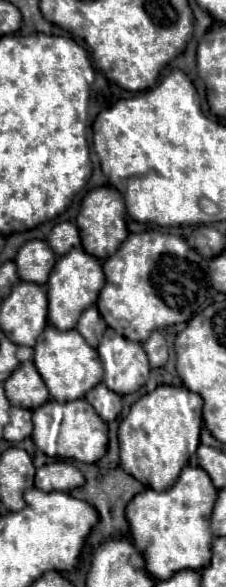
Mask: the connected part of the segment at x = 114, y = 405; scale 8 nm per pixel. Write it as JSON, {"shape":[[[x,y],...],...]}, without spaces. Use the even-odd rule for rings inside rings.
{"shape":[[[98,383],[96,387],[92,387],[86,393],[86,401],[98,411],[98,415],[102,415],[104,421],[112,421],[120,415],[122,411],[122,401],[120,395],[110,391],[104,383]]]}

